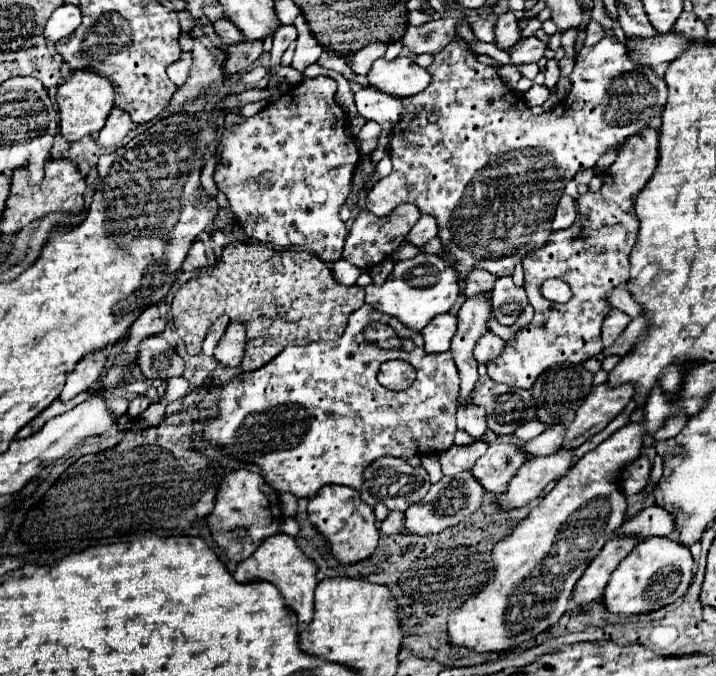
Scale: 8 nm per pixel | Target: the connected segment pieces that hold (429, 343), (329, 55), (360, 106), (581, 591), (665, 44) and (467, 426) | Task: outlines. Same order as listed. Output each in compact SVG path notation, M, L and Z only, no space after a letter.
M451 313L435 317L421 333L425 339L425 353L443 353L449 351L449 343L457 329L457 317Z
M329 49L323 50L317 63L326 69L339 72L349 82L354 81L357 76L356 73L352 71L349 65L345 63L345 60L343 60L343 58L338 53Z
M363 87L355 93L355 105L359 115L367 121L377 121L383 129L391 129L399 121L403 99L379 93L373 87Z
M613 537L609 543L605 543L595 561L591 561L583 577L577 581L577 587L573 591L575 605L585 607L597 601L603 595L603 589L615 567L633 551L637 543L639 543L637 537Z
M671 31L665 35L657 35L653 39L627 39L625 47L635 65L649 67L657 73L657 77L663 79L667 65L675 61L675 57L679 57L679 53L683 53L683 49L687 49L689 43L689 37Z
M463 405L457 409L457 429L469 433L471 437L481 437L487 431L485 425L485 413L481 407L475 405Z

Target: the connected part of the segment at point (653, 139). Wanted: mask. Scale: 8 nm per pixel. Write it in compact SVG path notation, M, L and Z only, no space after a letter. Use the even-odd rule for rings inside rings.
M643 129L643 133L629 137L623 147L617 149L615 163L603 175L603 187L597 193L589 191L579 197L579 221L575 221L569 229L553 231L541 249L523 259L523 287L535 309L535 317L527 327L519 329L509 341L505 341L505 349L499 357L495 357L495 361L487 363L487 373L493 381L531 389L539 373L543 373L549 365L563 361L583 363L603 351L601 323L613 309L607 301L607 293L613 287L627 283L629 253L639 233L635 197L657 167L657 141L659 131L655 129ZM579 231L585 233L585 237L579 237ZM551 277L563 279L571 287L573 297L567 303L559 305L541 297L541 285Z

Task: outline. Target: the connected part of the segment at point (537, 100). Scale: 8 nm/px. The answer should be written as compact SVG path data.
M533 85L527 93L525 93L525 99L527 99L527 103L531 105L531 107L535 107L535 105L543 105L545 101L547 101L547 97L549 97L549 89L547 87L539 87L539 85Z

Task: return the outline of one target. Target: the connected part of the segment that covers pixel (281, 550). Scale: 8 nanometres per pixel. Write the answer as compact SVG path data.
M279 533L263 541L249 559L239 563L233 577L237 583L253 583L253 581L273 583L281 591L283 599L287 601L287 607L295 611L299 631L303 631L313 621L313 593L317 585L315 573L317 573L315 563L303 555L303 551L297 547L297 541L289 535Z

